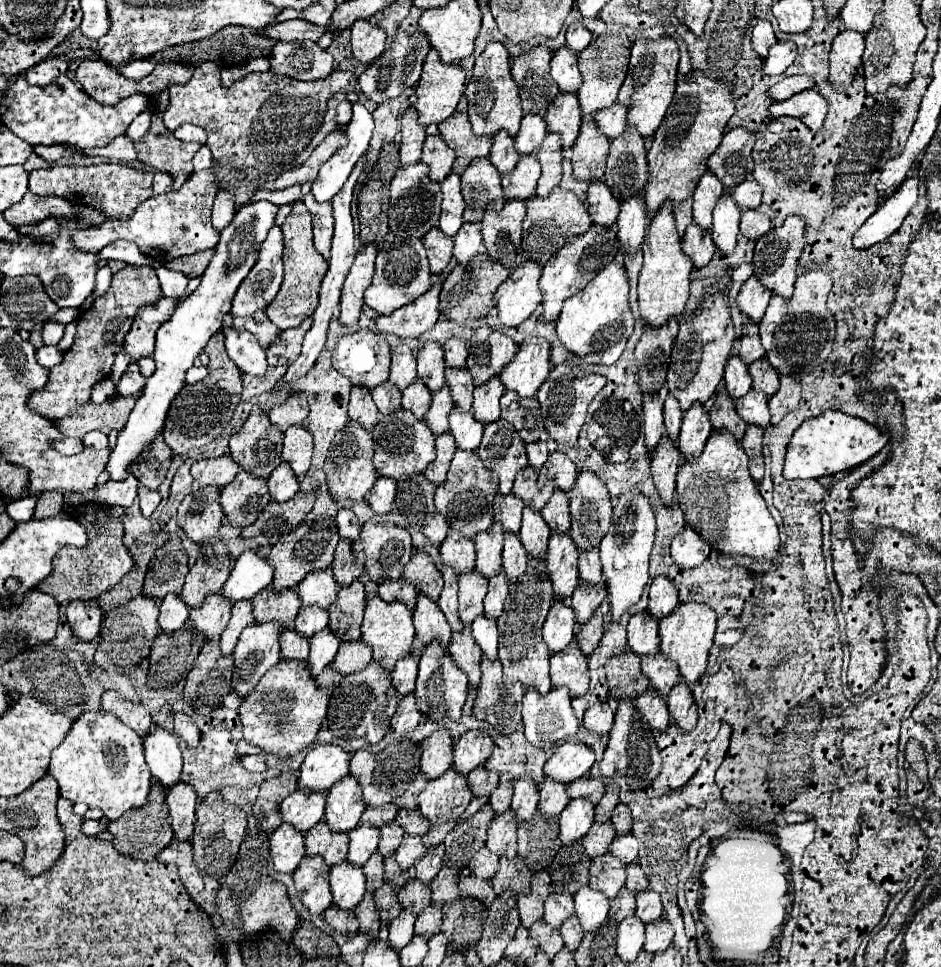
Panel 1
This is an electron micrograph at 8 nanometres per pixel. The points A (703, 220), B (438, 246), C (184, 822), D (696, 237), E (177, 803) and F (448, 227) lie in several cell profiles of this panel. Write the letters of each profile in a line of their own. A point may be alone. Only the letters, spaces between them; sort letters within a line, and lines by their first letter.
A
B
C E
D
F

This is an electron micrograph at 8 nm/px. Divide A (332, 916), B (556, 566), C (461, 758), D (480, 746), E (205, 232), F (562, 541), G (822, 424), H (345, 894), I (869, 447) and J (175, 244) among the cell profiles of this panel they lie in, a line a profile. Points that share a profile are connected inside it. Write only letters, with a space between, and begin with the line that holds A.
A
B F
C D
E J
G I
H

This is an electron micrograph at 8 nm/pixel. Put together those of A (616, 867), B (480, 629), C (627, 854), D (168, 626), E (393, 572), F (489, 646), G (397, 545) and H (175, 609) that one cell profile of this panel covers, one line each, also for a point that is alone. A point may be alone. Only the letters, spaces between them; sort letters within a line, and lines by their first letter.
A
B F
C
D H
E G

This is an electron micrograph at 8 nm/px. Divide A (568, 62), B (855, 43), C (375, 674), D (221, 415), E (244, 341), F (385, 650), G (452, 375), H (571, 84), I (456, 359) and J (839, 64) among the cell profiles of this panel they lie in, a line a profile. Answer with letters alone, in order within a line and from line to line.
A H
B J
C
D
E
F
G
I

